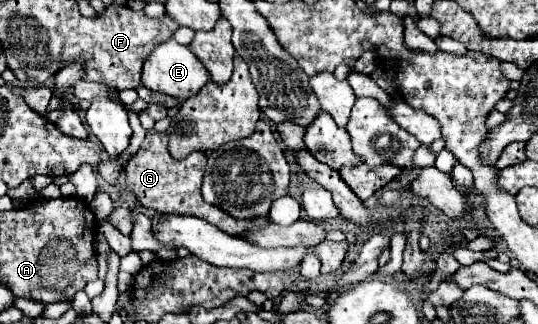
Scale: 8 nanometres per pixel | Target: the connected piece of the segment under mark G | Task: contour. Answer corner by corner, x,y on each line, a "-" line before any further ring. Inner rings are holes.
147,130
145,142
141,144
139,152
125,166
127,188
137,196
137,200
143,206
153,208
157,212
165,212
165,214
189,214
189,216
203,218
209,224
219,226
229,236
237,236
237,234
241,234
241,230
249,230
249,226
265,226
265,222
269,222
269,216
237,220
237,218
225,214
223,210
217,210
217,206
205,204
205,200
201,196
201,182
203,182
203,174
205,174
205,154
193,152
183,160
173,160
167,150
167,140
169,138
165,134

